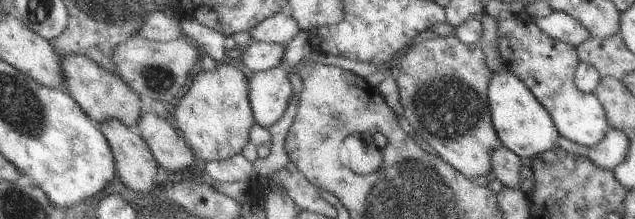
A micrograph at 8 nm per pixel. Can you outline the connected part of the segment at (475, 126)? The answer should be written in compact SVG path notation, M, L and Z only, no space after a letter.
M437 35L433 40L419 42L400 60L396 84L406 119L416 134L419 134L437 155L470 179L479 176L491 177L491 154L503 146L493 128L487 92L493 75L494 72L489 70L485 54L479 44L463 44L456 36Z

